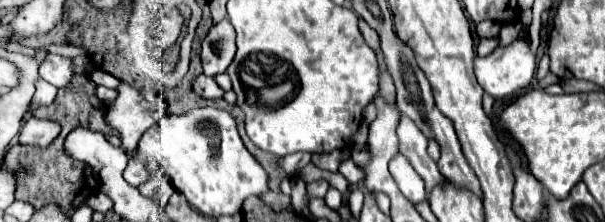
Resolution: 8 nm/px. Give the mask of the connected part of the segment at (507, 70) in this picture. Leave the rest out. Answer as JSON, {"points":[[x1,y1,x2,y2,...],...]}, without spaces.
{"points":[[517,38,507,48,497,48,485,58,475,58,475,76,493,98,525,90,535,76,535,56,529,50,529,40]]}

